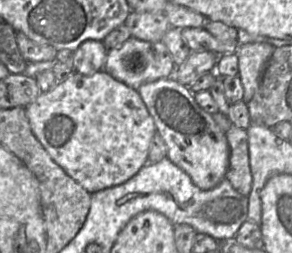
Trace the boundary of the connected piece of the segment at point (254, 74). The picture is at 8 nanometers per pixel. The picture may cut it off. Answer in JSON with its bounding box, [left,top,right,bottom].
[236,42,274,104]

